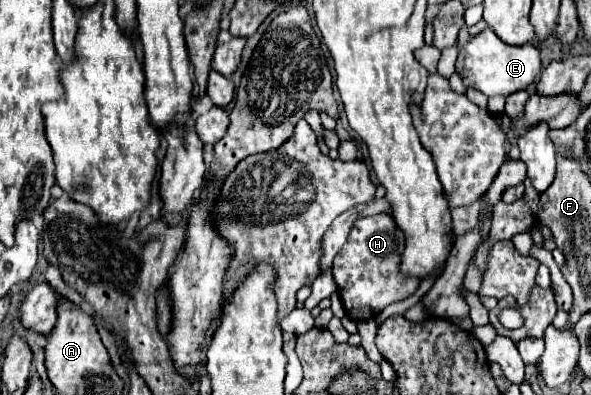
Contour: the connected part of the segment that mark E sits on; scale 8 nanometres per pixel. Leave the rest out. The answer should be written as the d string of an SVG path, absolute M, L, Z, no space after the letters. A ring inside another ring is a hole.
M487 27L483 33L469 39L465 49L457 57L455 69L463 77L465 87L477 87L487 97L493 97L493 95L509 97L515 91L523 91L529 85L533 85L535 79L541 75L543 65L541 65L539 47L535 47L533 43L519 45L519 47L507 45Z

